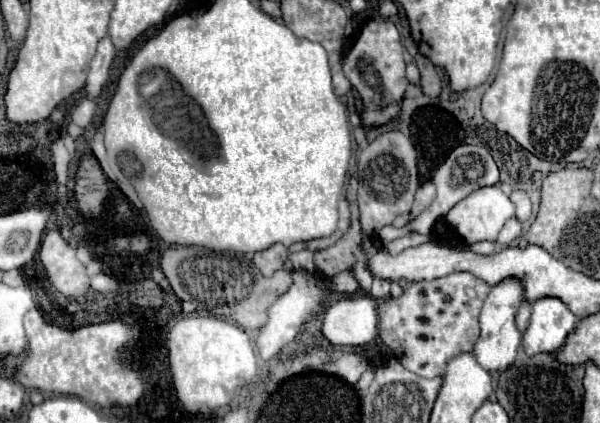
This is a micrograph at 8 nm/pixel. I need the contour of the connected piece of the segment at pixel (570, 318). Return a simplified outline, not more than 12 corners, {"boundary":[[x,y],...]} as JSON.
{"boundary":[[558,297],[532,303],[522,345],[554,353],[576,325]]}

